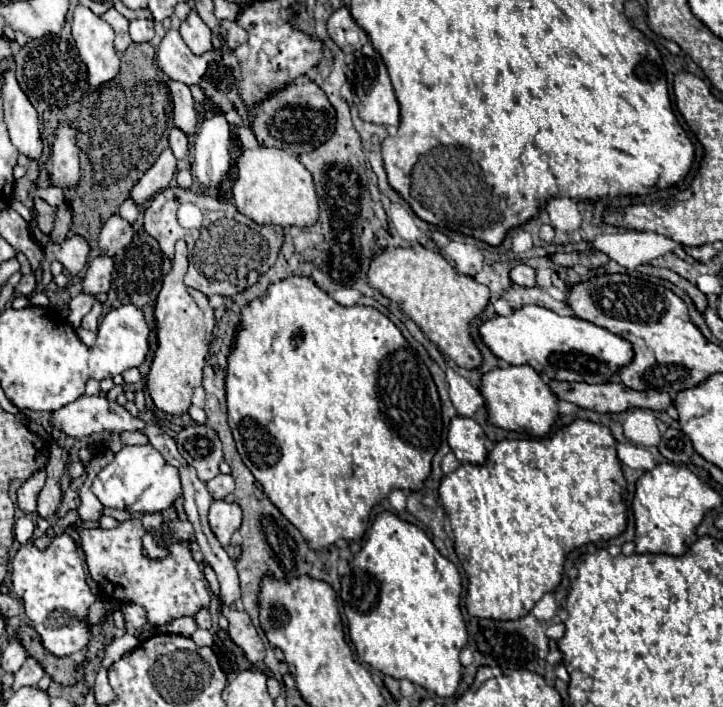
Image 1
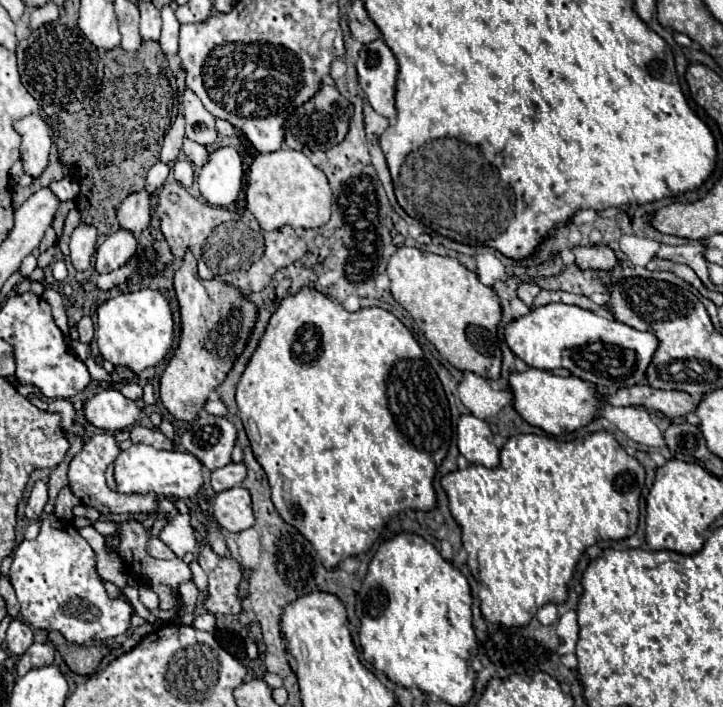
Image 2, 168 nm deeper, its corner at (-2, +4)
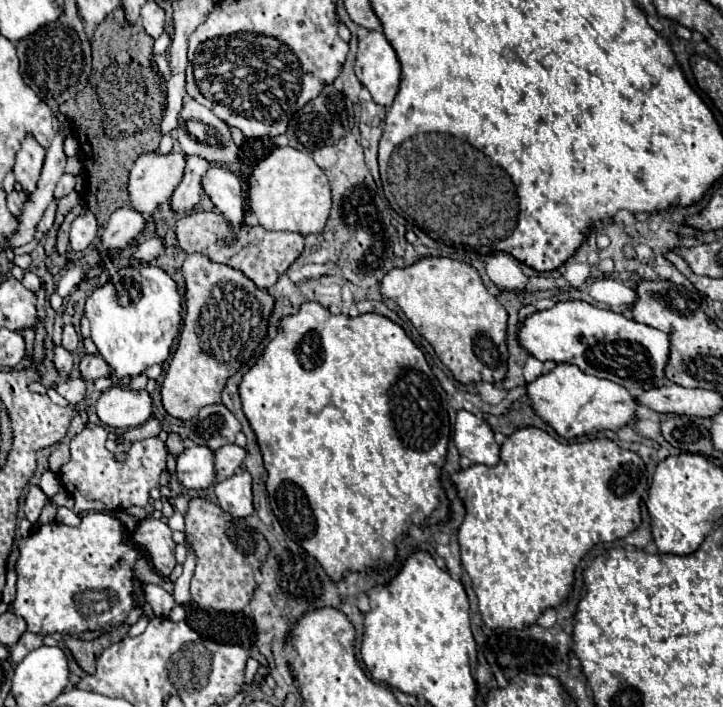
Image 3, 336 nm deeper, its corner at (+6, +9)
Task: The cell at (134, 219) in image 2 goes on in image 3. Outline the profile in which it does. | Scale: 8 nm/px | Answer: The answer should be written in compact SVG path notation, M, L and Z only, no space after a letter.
M144 153L136 159L128 183L128 207L142 215L150 215L162 205L182 179L184 155L182 153Z

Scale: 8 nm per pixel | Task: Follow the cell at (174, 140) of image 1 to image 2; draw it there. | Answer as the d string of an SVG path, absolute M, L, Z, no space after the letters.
M184 138L182 150L184 150L186 156L190 158L190 162L194 162L194 166L204 166L204 164L208 162L208 158L210 158L210 150L208 150L208 148L204 148L204 146L200 146L200 144L194 144L194 142L188 140L188 138Z

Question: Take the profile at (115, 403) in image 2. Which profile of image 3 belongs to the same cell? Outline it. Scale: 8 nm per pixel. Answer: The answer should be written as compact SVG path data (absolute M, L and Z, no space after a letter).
M114 385L106 389L96 403L100 423L114 429L128 427L128 409L152 409L150 395L146 391L130 391Z

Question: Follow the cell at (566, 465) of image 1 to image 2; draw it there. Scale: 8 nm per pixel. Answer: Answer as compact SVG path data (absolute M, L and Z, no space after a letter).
M604 430L570 442L538 434L518 434L504 444L498 468L488 470L472 464L466 470L446 474L442 486L450 500L450 512L462 526L462 544L468 552L468 568L478 582L484 618L522 628L530 624L544 604L562 604L568 598L568 580L588 546L598 540L634 536L644 480L644 466Z

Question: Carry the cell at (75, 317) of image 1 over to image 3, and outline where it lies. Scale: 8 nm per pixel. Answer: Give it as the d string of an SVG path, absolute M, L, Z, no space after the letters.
M148 237L148 239L144 239L138 247L132 249L132 255L130 255L128 259L130 259L130 261L136 261L136 263L152 263L162 251L164 251L162 239Z

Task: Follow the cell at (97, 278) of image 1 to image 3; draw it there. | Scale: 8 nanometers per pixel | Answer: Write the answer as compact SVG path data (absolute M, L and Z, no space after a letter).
M120 207L118 211L114 211L100 235L100 245L98 245L100 257L106 259L128 249L130 241L142 233L144 225L146 225L144 215L130 207Z

